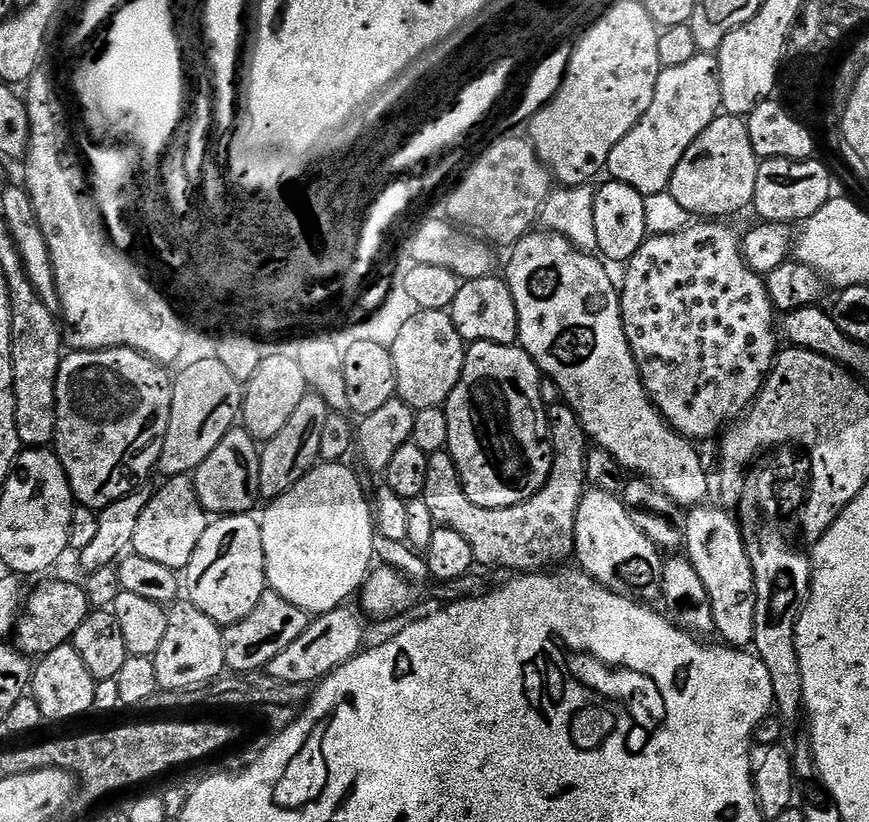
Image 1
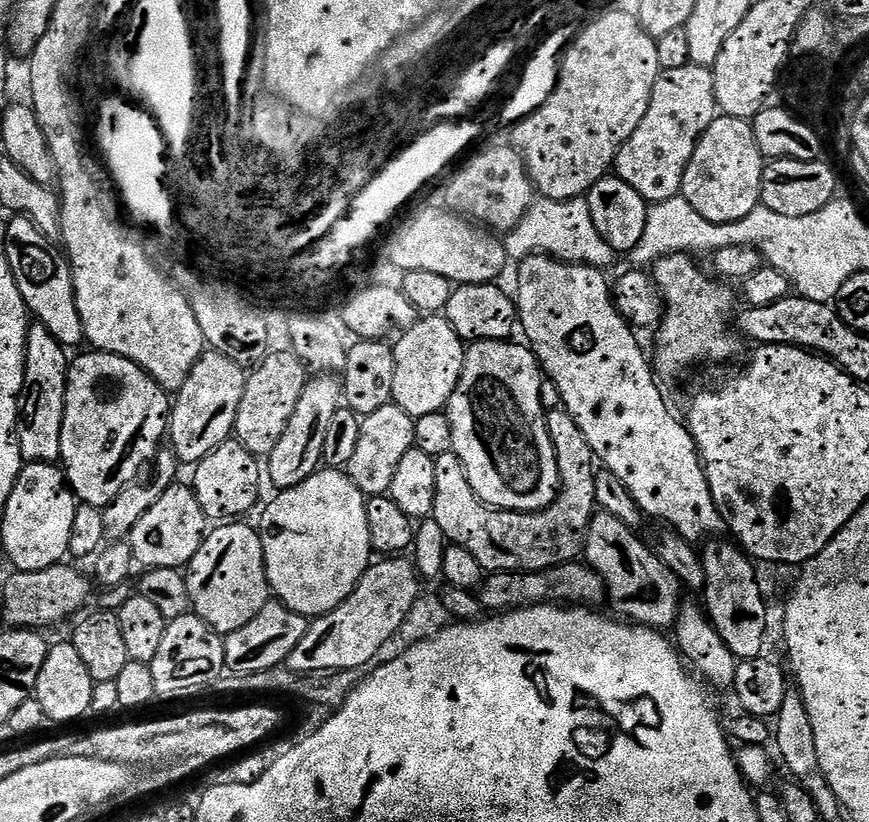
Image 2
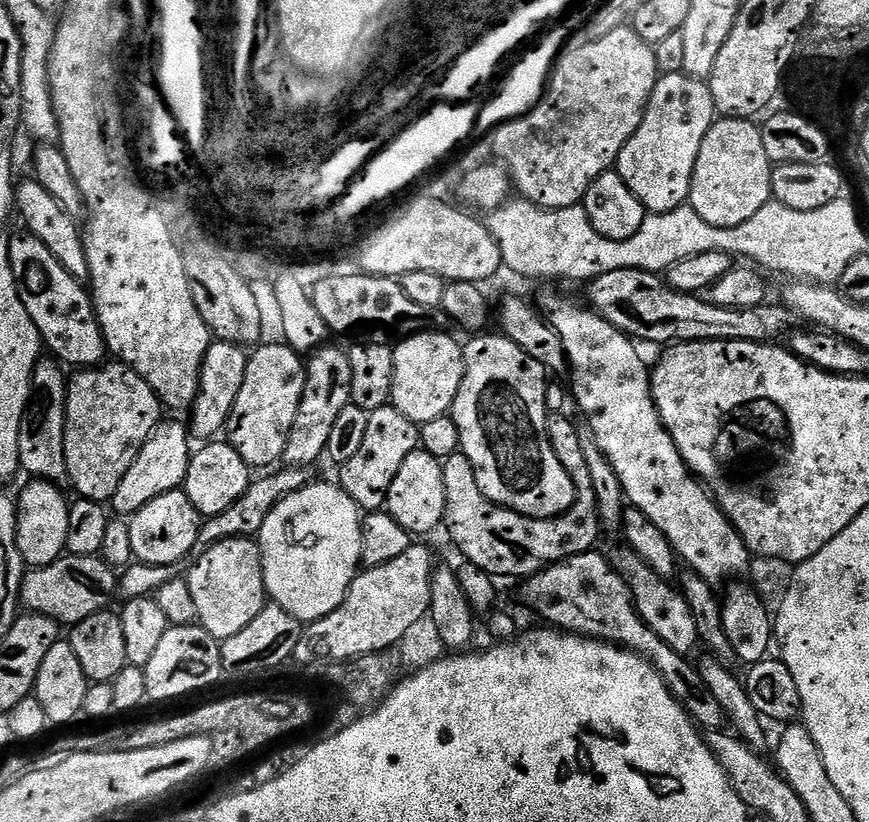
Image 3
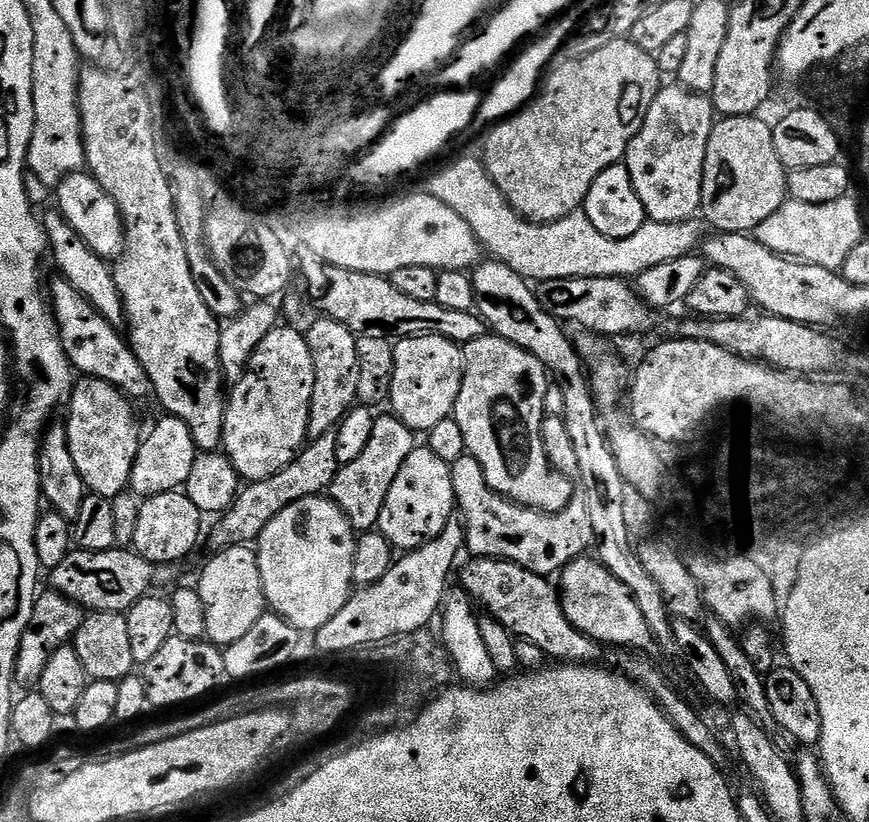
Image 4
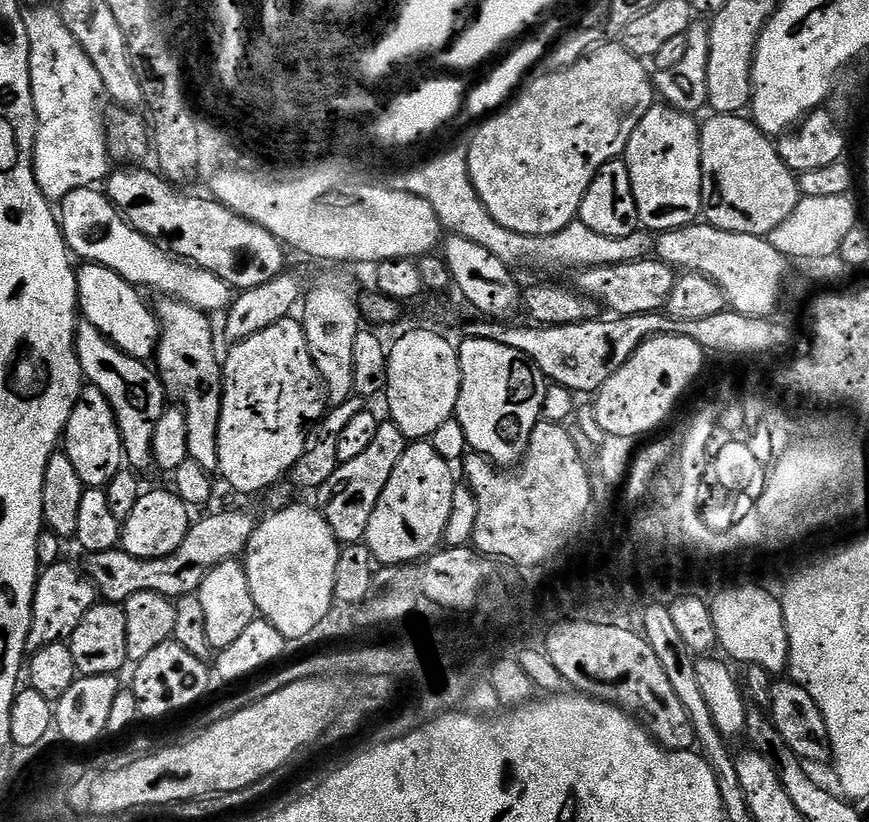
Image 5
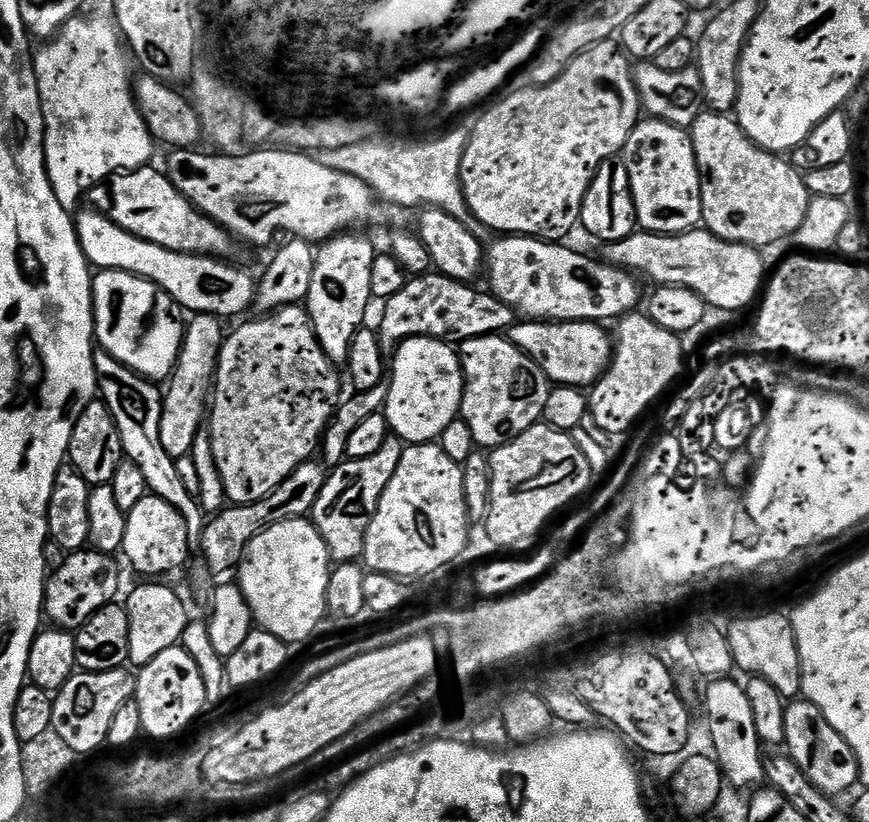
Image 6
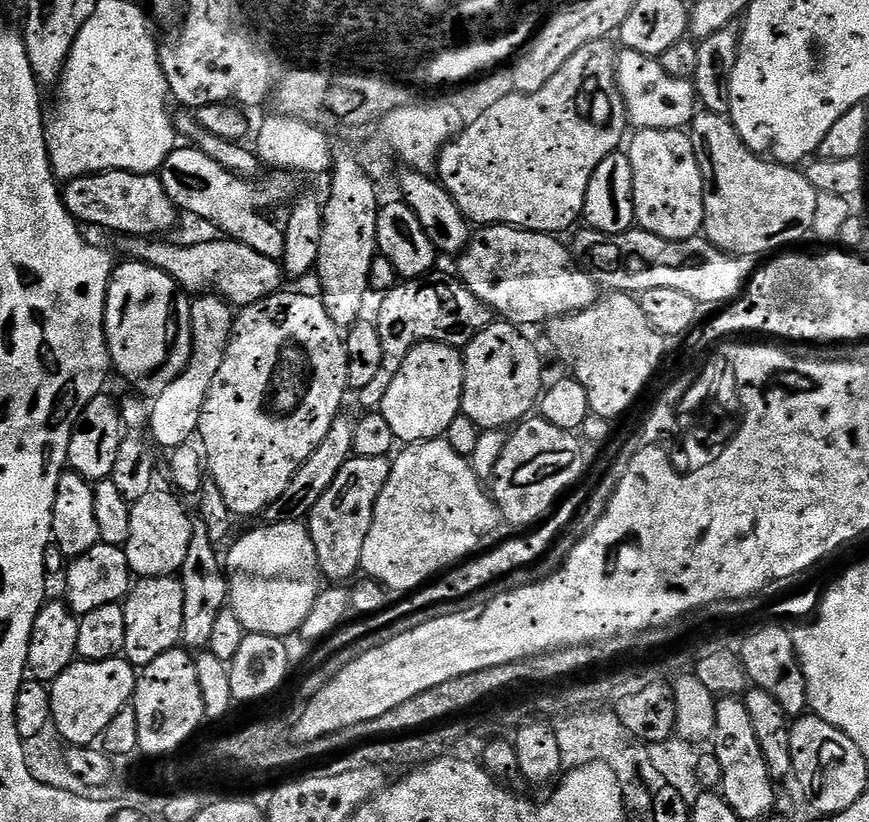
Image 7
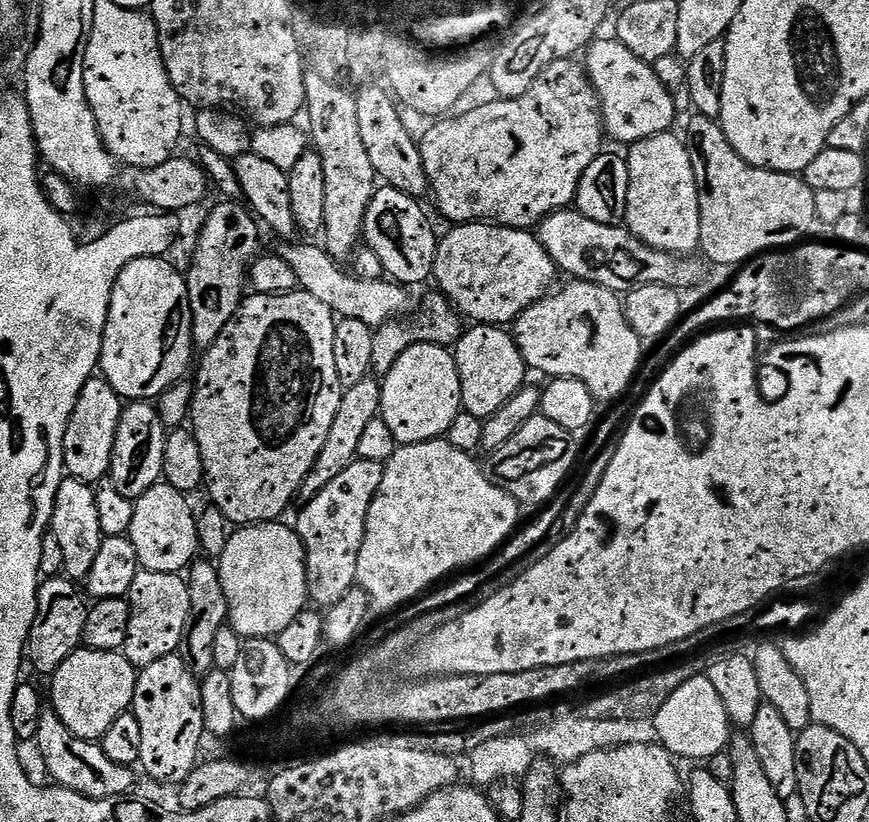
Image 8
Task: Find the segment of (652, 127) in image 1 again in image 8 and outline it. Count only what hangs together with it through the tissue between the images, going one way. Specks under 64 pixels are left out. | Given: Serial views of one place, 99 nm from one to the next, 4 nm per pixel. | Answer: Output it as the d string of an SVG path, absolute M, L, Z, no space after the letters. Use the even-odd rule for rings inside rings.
M669 130L640 140L627 149L630 190L626 194L626 218L629 232L652 248L663 252L692 254L700 248L700 187L692 165L689 145Z

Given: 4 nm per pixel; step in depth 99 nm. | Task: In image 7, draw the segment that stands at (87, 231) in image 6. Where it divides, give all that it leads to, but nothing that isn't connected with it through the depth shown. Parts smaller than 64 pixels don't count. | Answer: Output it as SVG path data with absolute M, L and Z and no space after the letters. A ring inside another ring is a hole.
M148 238L133 239L131 255L174 278L177 289L188 294L215 294L229 305L243 310L267 296L276 295L281 291L283 284L280 283L286 280L281 261L266 258L258 254L258 250L250 250L250 246L231 238L219 238L208 245L189 248L177 242L167 244L164 240L167 239L160 238L155 242Z

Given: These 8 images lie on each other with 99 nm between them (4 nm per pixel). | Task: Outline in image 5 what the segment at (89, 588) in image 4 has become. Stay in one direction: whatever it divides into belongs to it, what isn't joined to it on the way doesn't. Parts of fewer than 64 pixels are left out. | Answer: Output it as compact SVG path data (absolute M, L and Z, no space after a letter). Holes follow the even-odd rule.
M216 512L213 516L202 517L197 524L195 521L189 527L182 546L178 546L174 554L143 560L123 550L93 552L83 557L82 571L109 604L123 605L134 594L143 592L162 594L175 602L182 596L199 593L206 574L210 574L214 566L237 559L247 549L257 523L257 517L252 517L248 512Z

